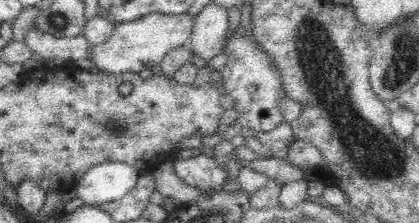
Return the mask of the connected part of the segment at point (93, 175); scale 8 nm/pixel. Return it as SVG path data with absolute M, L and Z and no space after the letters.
M101 162L92 166L76 183L76 194L83 200L84 205L99 205L122 198L136 184L141 170L124 162Z

